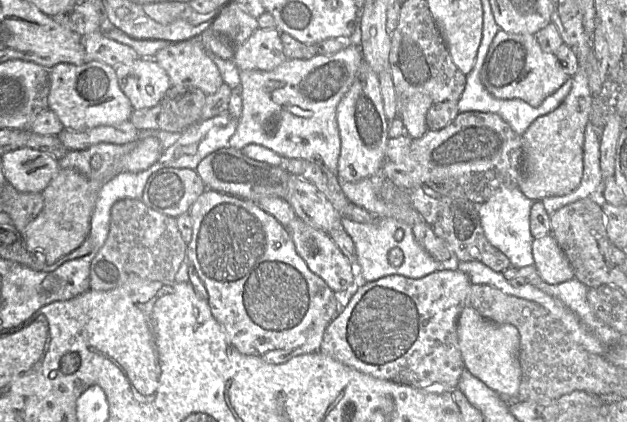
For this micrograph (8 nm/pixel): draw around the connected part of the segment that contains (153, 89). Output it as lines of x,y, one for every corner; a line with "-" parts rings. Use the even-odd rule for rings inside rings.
140,57
130,64
113,67
134,110
156,106
171,87
166,71
153,58

